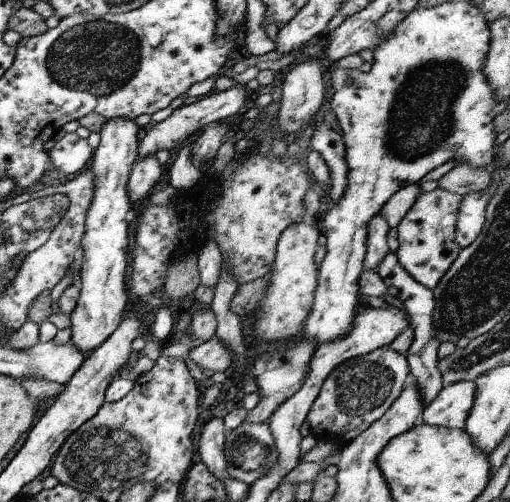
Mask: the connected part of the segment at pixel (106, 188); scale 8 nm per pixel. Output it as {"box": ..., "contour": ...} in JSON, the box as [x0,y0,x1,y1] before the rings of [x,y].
{"box":[70,117,137,354],"contour":[[[114,117],[106,120],[98,131],[100,140],[94,149],[90,169],[93,172],[93,197],[86,213],[84,221],[84,234],[81,239],[82,264],[78,273],[78,300],[73,311],[70,313],[70,343],[74,345],[82,354],[93,351],[100,343],[113,333],[119,320],[127,309],[128,292],[125,290],[125,257],[124,249],[127,245],[127,221],[131,217],[131,205],[126,196],[126,181],[132,166],[137,159],[137,126],[133,120],[127,118]]]}

